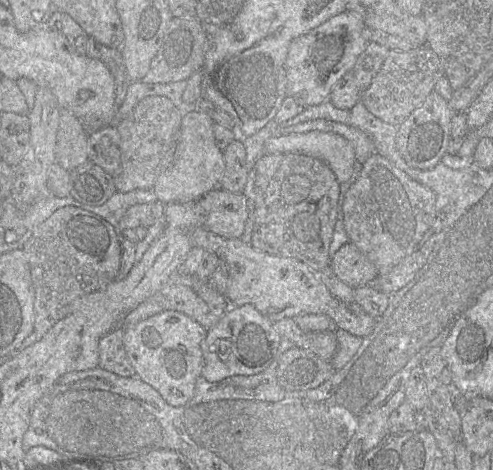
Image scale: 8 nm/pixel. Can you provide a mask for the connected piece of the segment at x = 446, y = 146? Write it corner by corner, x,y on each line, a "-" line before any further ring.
433,91
421,106
397,127
396,146
405,162
418,169
431,169
441,162
452,146
451,119
453,111
440,94

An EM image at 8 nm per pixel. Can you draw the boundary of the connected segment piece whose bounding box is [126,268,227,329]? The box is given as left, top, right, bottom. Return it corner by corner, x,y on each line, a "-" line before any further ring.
178,268
164,282
160,289
146,300
138,304
126,316
126,326
134,325
142,319
159,313
163,310
179,310
202,324
205,329
213,326
224,313
227,305
227,298
217,291
214,286
206,281
200,281
190,275
182,275

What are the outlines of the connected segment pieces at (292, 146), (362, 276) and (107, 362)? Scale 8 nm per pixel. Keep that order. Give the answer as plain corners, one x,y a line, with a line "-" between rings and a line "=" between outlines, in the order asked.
308,131
272,136
264,143
265,153
300,153
324,161
339,183
356,176
356,159
352,144
332,131
=
350,241
330,257
329,266
353,290
371,283
377,277
375,265
=
120,326
113,327
100,338
98,350
98,366
123,377
135,375
124,347

